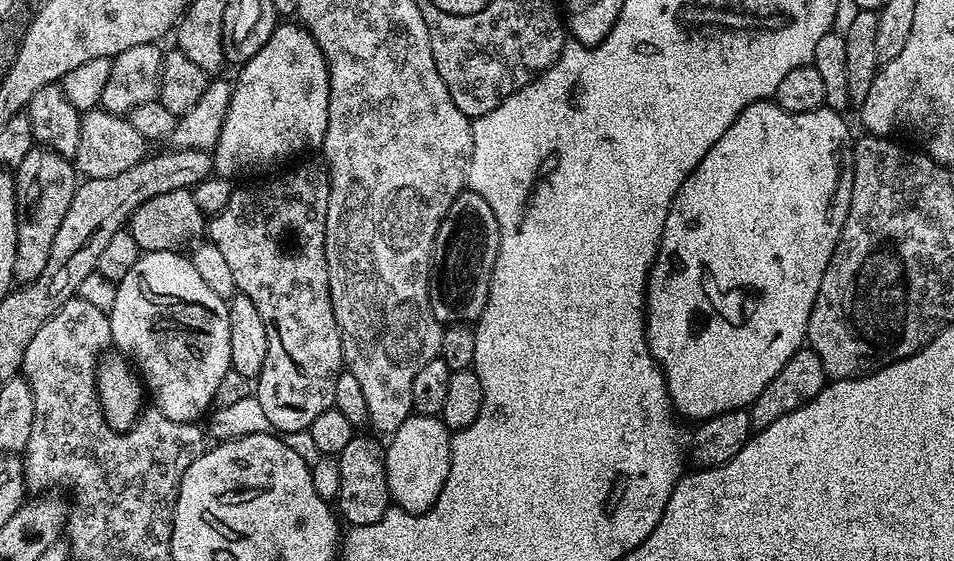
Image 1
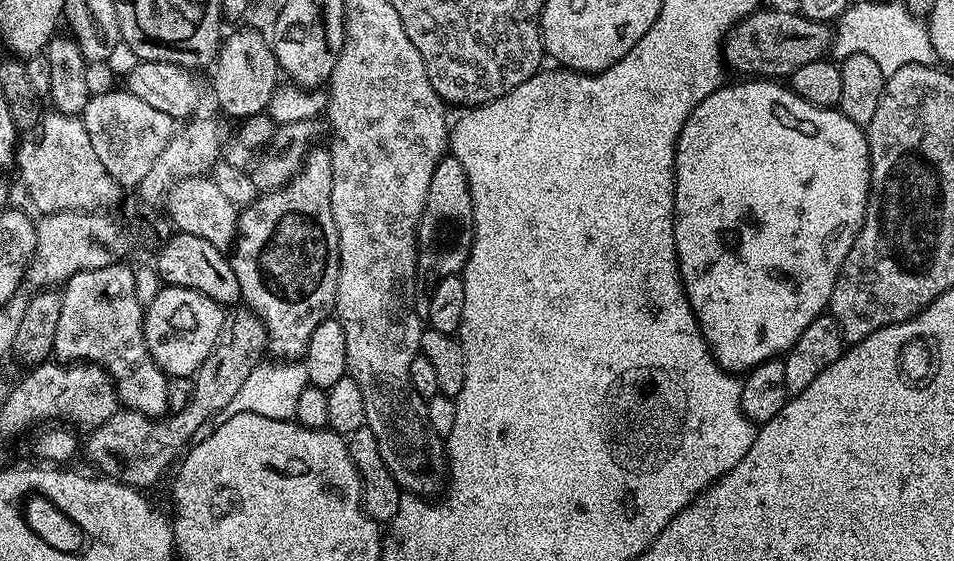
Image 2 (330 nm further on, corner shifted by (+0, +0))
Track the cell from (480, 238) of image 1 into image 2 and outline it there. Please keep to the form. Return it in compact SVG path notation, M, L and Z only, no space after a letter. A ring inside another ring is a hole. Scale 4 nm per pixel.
M445 155L438 162L434 170L434 178L430 178L430 190L426 194L426 206L420 215L418 229L418 268L431 278L454 276L463 269L468 260L468 253L472 250L472 199L470 186L466 178L466 170L462 170L462 162L458 162L452 155Z

